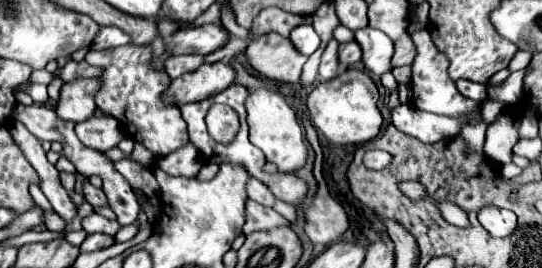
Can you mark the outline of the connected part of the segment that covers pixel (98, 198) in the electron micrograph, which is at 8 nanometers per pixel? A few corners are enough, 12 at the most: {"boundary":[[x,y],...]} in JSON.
{"boundary":[[85,181],[83,195],[93,207],[109,207],[105,193]]}

